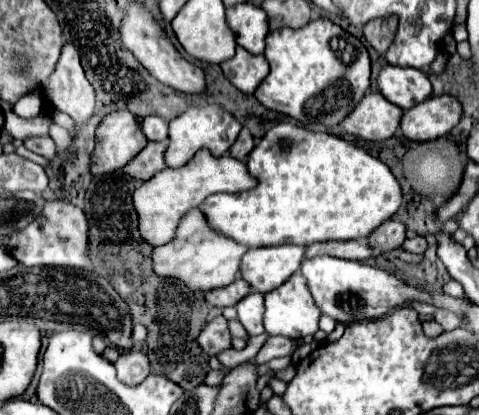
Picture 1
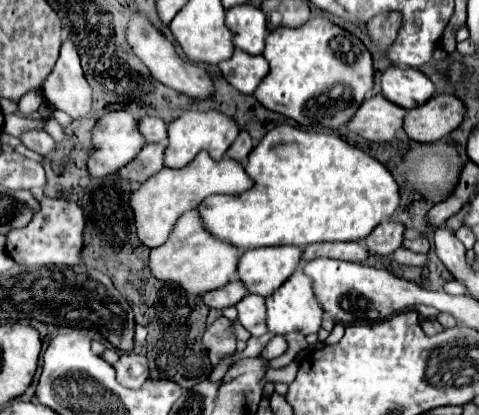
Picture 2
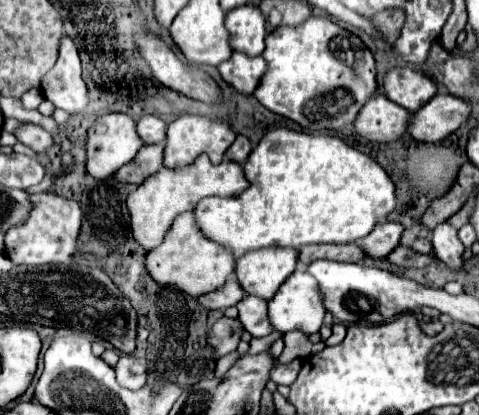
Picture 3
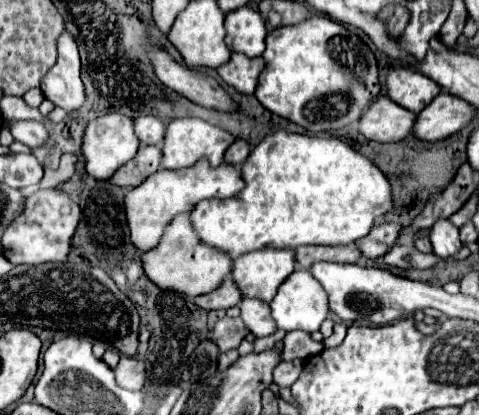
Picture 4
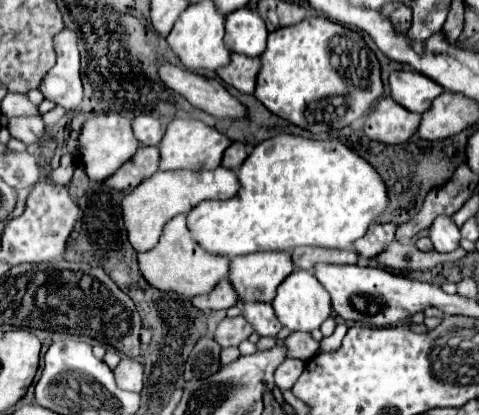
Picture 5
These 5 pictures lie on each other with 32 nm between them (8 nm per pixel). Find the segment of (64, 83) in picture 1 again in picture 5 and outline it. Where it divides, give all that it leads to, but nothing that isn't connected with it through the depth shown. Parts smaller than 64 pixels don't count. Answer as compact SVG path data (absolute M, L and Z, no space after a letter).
M64 28L56 34L54 40L58 62L46 74L40 84L44 98L54 104L70 110L76 108L82 100L82 82L80 82L80 52L78 52L78 34L70 28Z

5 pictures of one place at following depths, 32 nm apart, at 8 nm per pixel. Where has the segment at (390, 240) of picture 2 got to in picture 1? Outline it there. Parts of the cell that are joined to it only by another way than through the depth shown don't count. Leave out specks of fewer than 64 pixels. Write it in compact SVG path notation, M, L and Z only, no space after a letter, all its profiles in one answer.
M386 220L368 236L368 244L372 244L374 250L380 252L392 252L402 246L406 238L406 226L396 220Z

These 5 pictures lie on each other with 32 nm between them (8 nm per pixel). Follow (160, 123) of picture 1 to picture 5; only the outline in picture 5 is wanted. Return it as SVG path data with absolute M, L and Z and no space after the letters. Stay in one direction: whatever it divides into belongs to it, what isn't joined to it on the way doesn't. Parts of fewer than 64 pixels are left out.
M136 116L132 130L142 146L158 146L162 140L162 124L154 116Z

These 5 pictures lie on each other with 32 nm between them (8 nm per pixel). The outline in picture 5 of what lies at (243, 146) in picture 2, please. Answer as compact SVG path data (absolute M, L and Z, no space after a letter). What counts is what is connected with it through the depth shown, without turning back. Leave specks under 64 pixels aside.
M234 142L234 144L230 144L228 150L224 152L222 166L226 166L228 170L234 170L234 168L238 168L244 160L246 160L246 146L240 144L240 142Z

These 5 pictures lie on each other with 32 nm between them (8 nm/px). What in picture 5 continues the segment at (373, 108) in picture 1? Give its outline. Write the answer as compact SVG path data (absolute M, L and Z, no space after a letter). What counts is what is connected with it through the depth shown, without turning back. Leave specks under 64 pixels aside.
M386 96L368 116L364 116L364 132L372 140L384 144L402 144L418 132L420 120L422 114L412 114Z

